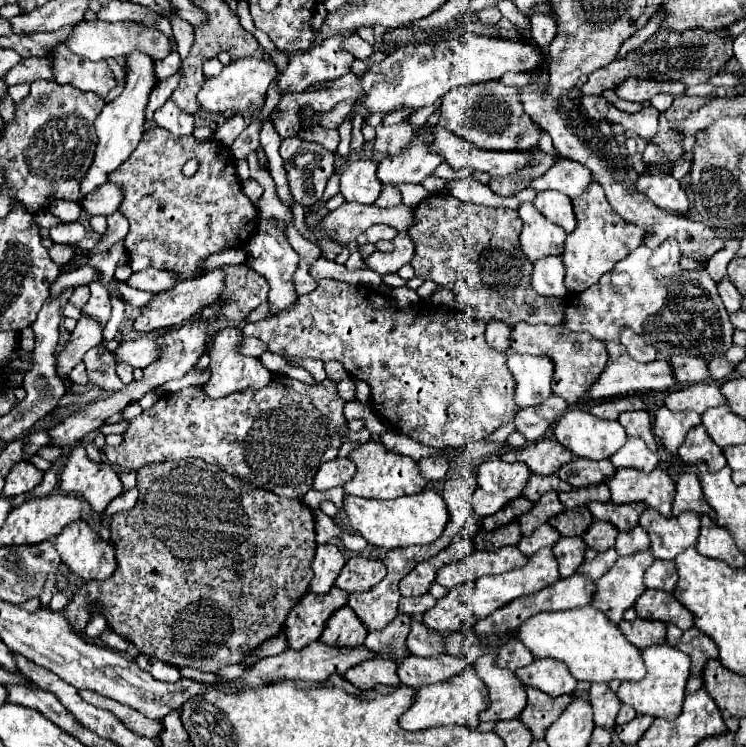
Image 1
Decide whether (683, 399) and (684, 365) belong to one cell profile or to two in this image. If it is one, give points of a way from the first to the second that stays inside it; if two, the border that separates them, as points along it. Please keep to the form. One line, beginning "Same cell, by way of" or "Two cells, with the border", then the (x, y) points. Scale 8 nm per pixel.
Two cells, with the border (682, 386), (692, 385), (695, 383), (711, 382)

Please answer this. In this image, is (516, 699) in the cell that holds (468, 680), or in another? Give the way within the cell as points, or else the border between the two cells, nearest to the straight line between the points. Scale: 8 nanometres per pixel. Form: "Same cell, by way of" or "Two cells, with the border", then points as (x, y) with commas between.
Two cells, with the border (473, 667), (476, 669), (478, 676), (486, 683), (486, 686), (489, 690), (489, 706), (479, 715), (479, 719), (481, 721)

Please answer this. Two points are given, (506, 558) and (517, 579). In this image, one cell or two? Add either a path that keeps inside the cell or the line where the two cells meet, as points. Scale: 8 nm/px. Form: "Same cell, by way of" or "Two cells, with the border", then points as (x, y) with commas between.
Two cells, with the border (475, 588), (476, 582), (478, 582), (480, 578), (489, 575), (502, 575), (506, 572), (511, 572), (515, 569), (523, 568), (528, 563), (529, 557)

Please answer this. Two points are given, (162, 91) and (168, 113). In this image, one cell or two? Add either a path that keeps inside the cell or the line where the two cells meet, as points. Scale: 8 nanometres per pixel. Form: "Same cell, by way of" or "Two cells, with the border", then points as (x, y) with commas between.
Two cells, with the border (152, 123), (154, 112), (158, 108), (161, 108), (164, 104), (166, 104), (166, 102), (172, 97)

